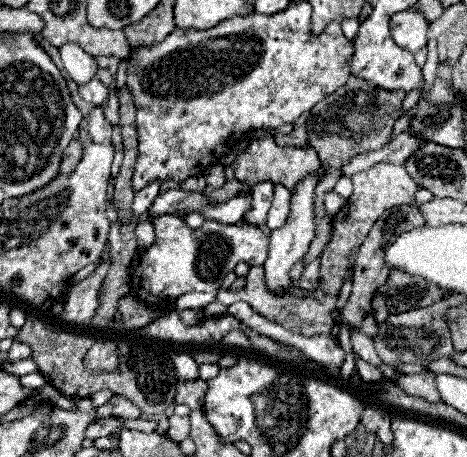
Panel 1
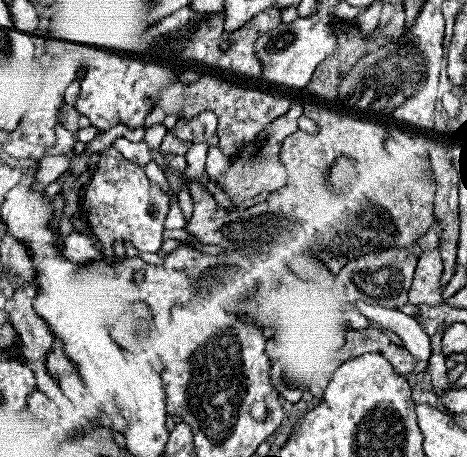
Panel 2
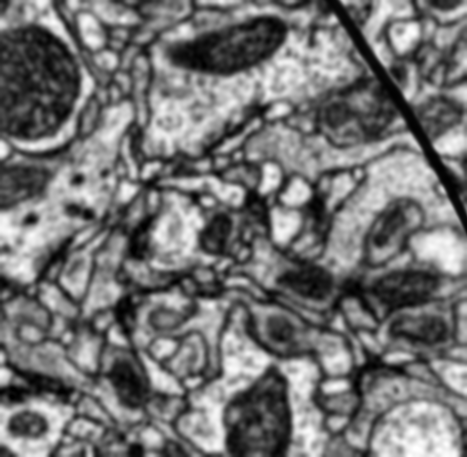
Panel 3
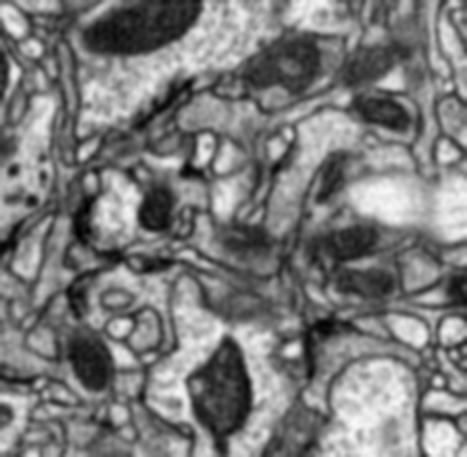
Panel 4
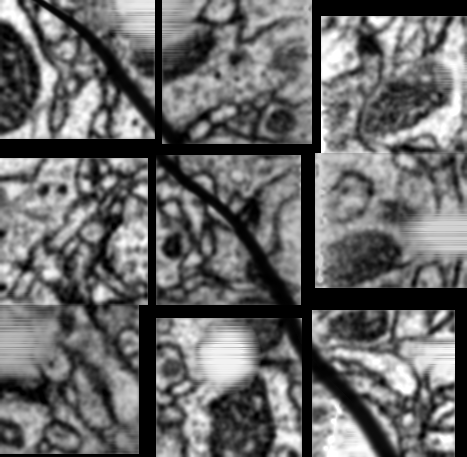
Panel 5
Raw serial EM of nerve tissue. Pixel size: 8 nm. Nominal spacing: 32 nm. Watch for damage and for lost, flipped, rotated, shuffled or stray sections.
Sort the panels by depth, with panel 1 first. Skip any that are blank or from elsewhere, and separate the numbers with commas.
1, 4, 3, 5, 2

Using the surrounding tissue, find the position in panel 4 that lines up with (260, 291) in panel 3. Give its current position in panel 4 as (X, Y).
(206, 262)

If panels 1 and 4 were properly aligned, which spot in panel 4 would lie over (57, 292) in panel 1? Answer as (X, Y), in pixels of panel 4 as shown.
(7, 237)

